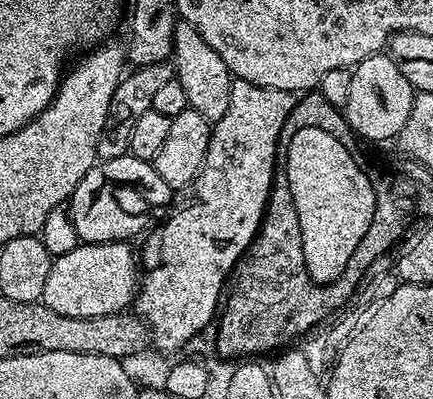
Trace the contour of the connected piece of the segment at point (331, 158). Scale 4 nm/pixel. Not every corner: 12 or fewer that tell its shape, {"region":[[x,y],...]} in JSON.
{"region":[[325,129],[285,147],[315,284],[341,277],[373,185]]}

